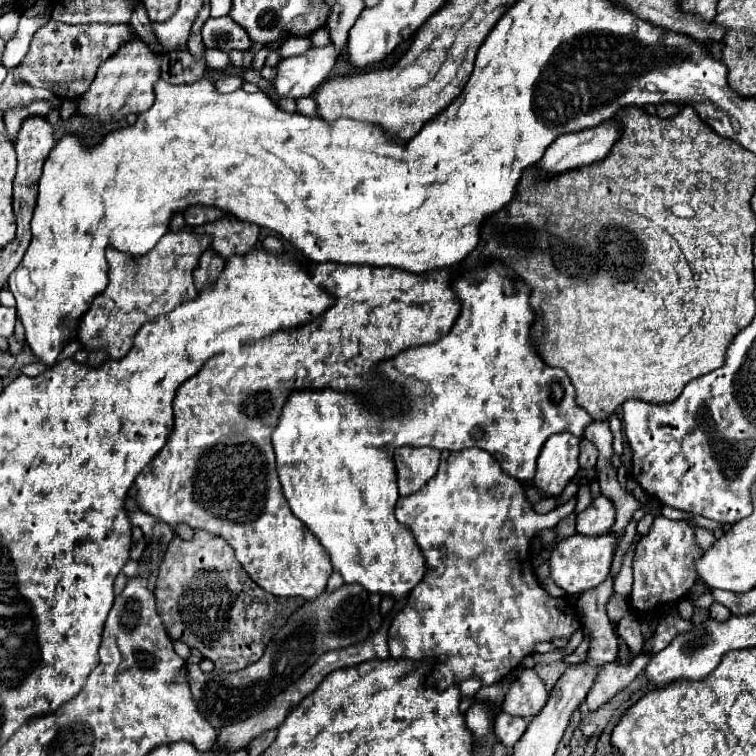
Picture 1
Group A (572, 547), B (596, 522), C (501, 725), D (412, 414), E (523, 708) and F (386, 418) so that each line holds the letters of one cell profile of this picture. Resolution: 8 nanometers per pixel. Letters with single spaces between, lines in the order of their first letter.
A
B
C
D F
E

